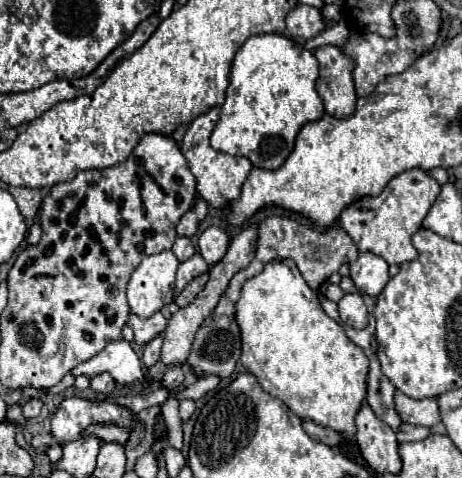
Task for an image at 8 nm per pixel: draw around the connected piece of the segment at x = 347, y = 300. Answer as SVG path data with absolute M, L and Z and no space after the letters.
M359 292L345 294L339 300L339 316L347 326L351 326L355 330L363 330L369 324L369 312L367 312L367 306Z

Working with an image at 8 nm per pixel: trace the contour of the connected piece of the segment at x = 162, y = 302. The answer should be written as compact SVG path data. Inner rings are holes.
M171 250L147 256L131 274L127 284L127 300L131 312L149 318L175 298L175 276L179 260Z

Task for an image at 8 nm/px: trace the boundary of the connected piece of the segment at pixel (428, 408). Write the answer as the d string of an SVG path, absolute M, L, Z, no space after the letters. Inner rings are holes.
M403 392L395 394L397 412L403 422L407 424L419 424L419 426L435 426L441 422L441 412L437 398L425 398L425 400L413 400L405 396Z

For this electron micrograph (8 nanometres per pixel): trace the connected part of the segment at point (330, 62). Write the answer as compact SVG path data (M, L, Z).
M321 46L313 50L319 62L317 92L325 102L325 112L333 118L349 118L355 112L355 86L351 78L353 62L337 46Z

